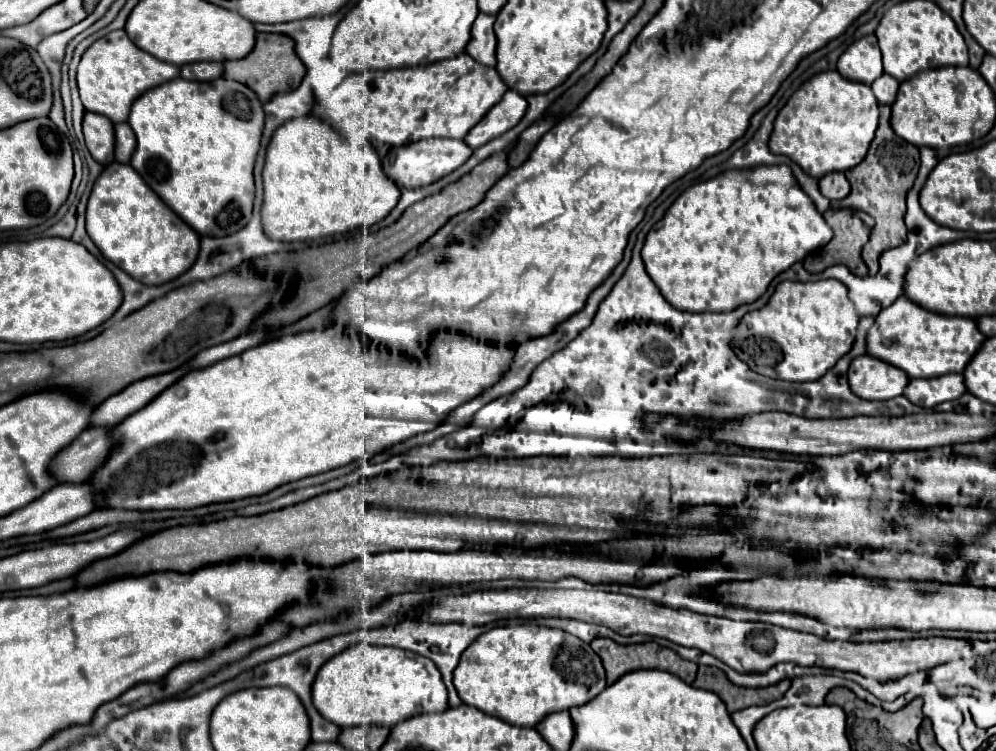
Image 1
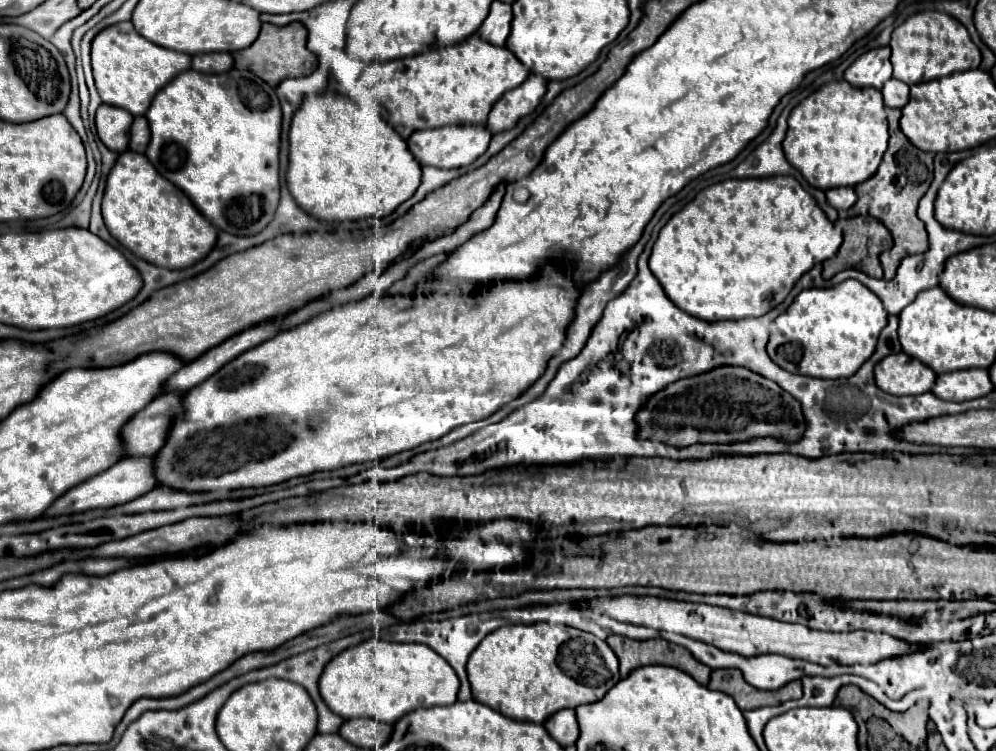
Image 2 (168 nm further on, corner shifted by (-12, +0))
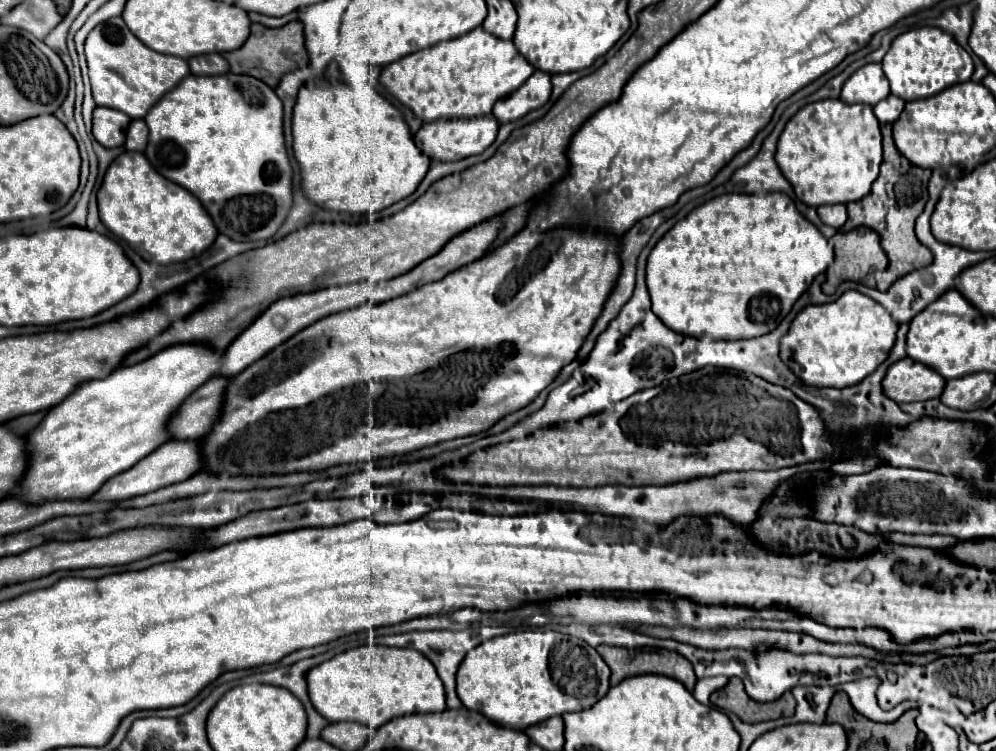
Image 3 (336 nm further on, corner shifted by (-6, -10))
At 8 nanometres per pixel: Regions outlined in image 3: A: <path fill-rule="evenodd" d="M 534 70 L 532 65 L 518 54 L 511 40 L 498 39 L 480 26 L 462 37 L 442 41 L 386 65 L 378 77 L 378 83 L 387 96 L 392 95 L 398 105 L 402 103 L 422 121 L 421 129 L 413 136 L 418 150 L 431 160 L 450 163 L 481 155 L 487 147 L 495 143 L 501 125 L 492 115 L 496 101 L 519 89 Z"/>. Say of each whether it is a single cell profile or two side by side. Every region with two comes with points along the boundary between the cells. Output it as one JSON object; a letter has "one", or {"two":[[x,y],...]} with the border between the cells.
{"A":{"two":[[491,114],[483,114],[474,118],[439,119],[422,124]]}}

